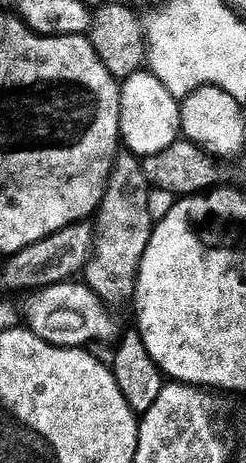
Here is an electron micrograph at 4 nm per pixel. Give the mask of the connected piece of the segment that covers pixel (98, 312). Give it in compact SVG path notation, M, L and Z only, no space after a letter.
M84 281L57 283L36 291L30 298L33 299L29 302L29 314L27 310L28 329L35 336L47 340L47 344L63 348L89 348L92 342L113 344L122 337L123 327L113 315L116 313Z

